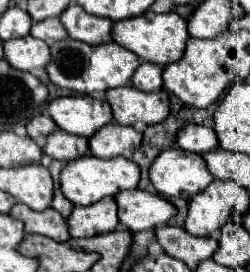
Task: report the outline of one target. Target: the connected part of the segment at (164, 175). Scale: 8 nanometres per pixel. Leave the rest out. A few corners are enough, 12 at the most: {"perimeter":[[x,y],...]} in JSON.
{"perimeter":[[165,149],[149,179],[163,197],[189,201],[213,181],[201,155]]}

